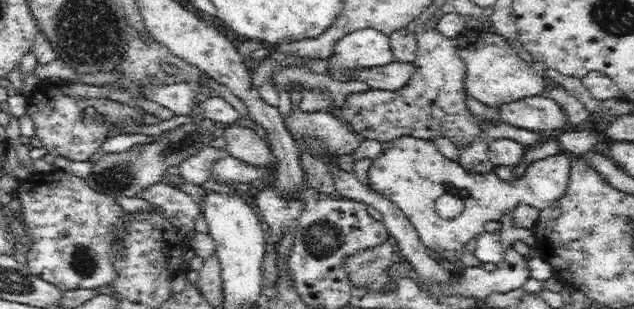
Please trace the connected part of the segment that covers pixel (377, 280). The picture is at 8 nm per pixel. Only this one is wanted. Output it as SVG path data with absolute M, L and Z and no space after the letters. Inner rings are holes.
M390 235L381 245L359 250L345 258L344 270L356 287L370 288L376 293L397 290L395 277L388 276L388 267L393 262L404 262L396 239Z

